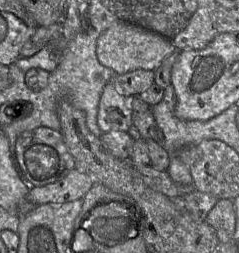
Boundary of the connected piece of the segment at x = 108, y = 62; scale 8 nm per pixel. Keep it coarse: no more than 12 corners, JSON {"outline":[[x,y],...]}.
{"outline":[[120,21],[96,55],[116,74],[154,71],[178,49],[171,39]]}

